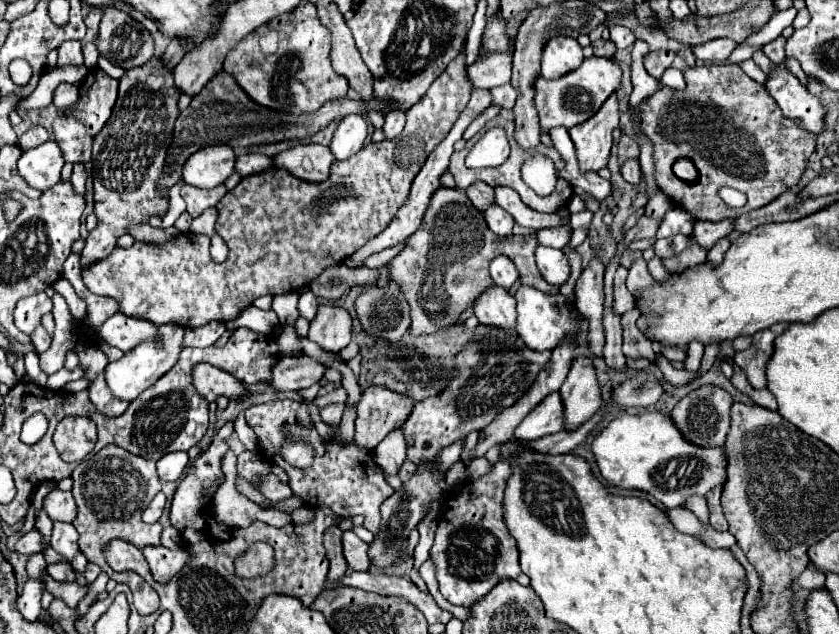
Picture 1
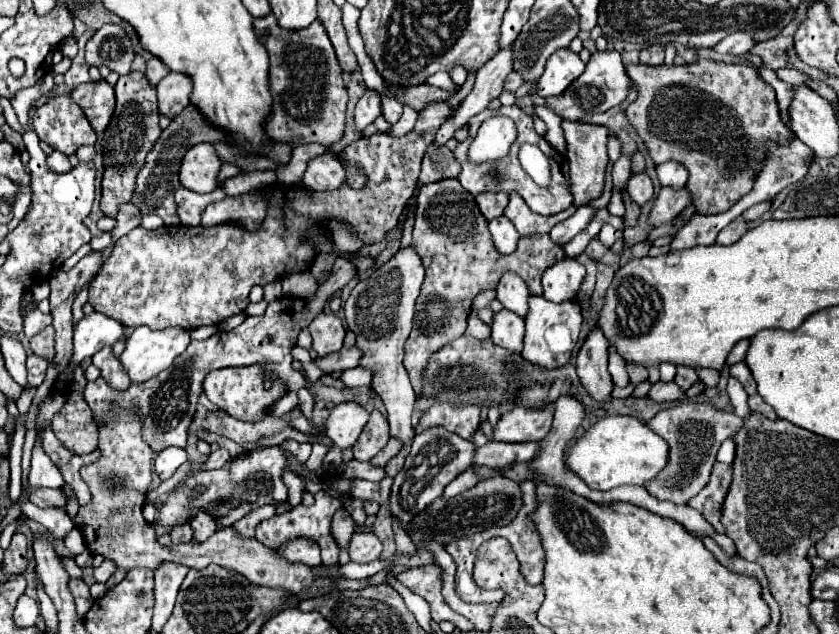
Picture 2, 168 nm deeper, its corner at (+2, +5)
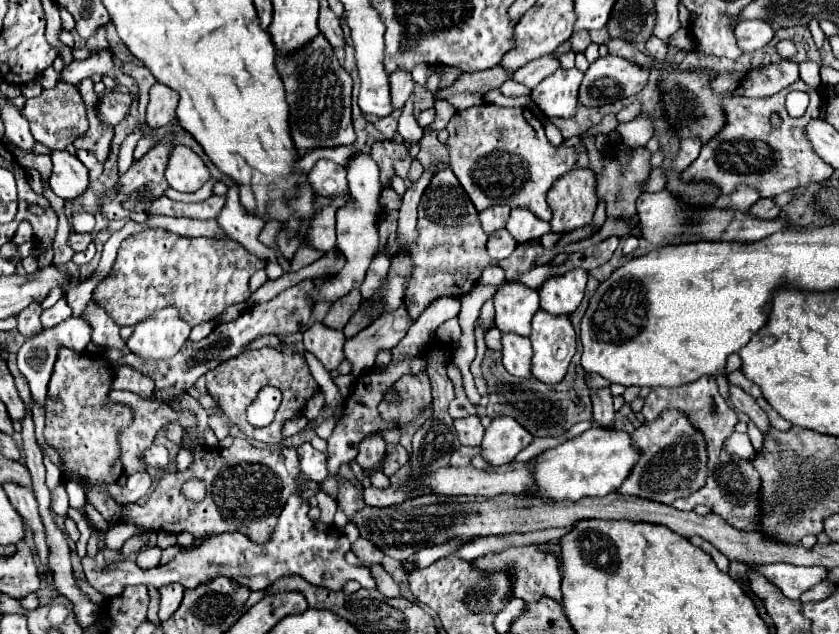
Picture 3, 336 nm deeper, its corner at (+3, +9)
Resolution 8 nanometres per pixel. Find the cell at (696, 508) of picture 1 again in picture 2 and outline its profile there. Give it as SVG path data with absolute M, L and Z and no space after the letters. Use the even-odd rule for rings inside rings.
M685 402L683 406L661 410L647 424L653 432L669 442L669 466L645 488L655 498L675 504L687 504L701 492L701 488L705 488L721 442L733 436L743 426L743 420L733 412L717 408L713 402Z

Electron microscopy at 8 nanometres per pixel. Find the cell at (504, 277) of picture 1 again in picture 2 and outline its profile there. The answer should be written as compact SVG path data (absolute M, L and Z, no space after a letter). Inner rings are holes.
M505 272L497 286L497 300L501 300L503 308L517 312L519 316L525 316L527 312L527 298L529 290L521 278L513 272Z

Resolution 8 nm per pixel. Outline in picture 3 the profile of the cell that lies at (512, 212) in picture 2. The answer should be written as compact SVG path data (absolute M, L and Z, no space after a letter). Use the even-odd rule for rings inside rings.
M512 208L506 230L514 236L514 240L518 244L526 244L526 242L534 242L540 236L544 236L546 232L550 232L550 224L536 218L532 212L528 212L524 208Z

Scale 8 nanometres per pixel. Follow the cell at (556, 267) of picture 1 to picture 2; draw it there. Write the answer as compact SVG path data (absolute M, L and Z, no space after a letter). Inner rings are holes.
M563 258L545 270L543 274L543 296L551 302L565 302L577 296L583 282L585 268L575 258Z

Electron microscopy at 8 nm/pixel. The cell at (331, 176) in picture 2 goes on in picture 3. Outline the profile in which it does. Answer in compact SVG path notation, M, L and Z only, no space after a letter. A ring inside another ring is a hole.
M318 160L314 168L308 172L308 180L312 188L326 198L340 196L348 188L346 170L336 166L336 162L332 160Z

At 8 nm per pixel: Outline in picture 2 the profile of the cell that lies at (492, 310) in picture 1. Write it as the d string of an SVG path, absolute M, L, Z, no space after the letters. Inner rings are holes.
M505 308L493 314L491 340L495 344L503 346L509 352L519 354L523 350L523 334L525 334L523 318L517 318L517 314L509 314L509 310Z

